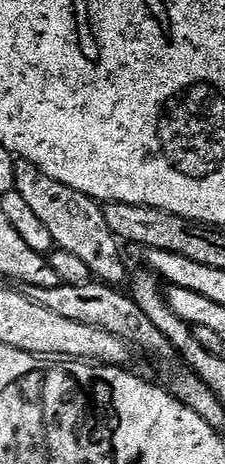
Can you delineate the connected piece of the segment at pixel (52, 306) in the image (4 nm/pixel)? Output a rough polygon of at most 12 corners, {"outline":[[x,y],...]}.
{"outline":[[93,279],[49,289],[31,301],[110,331],[156,361],[177,360],[170,339],[117,286]]}

